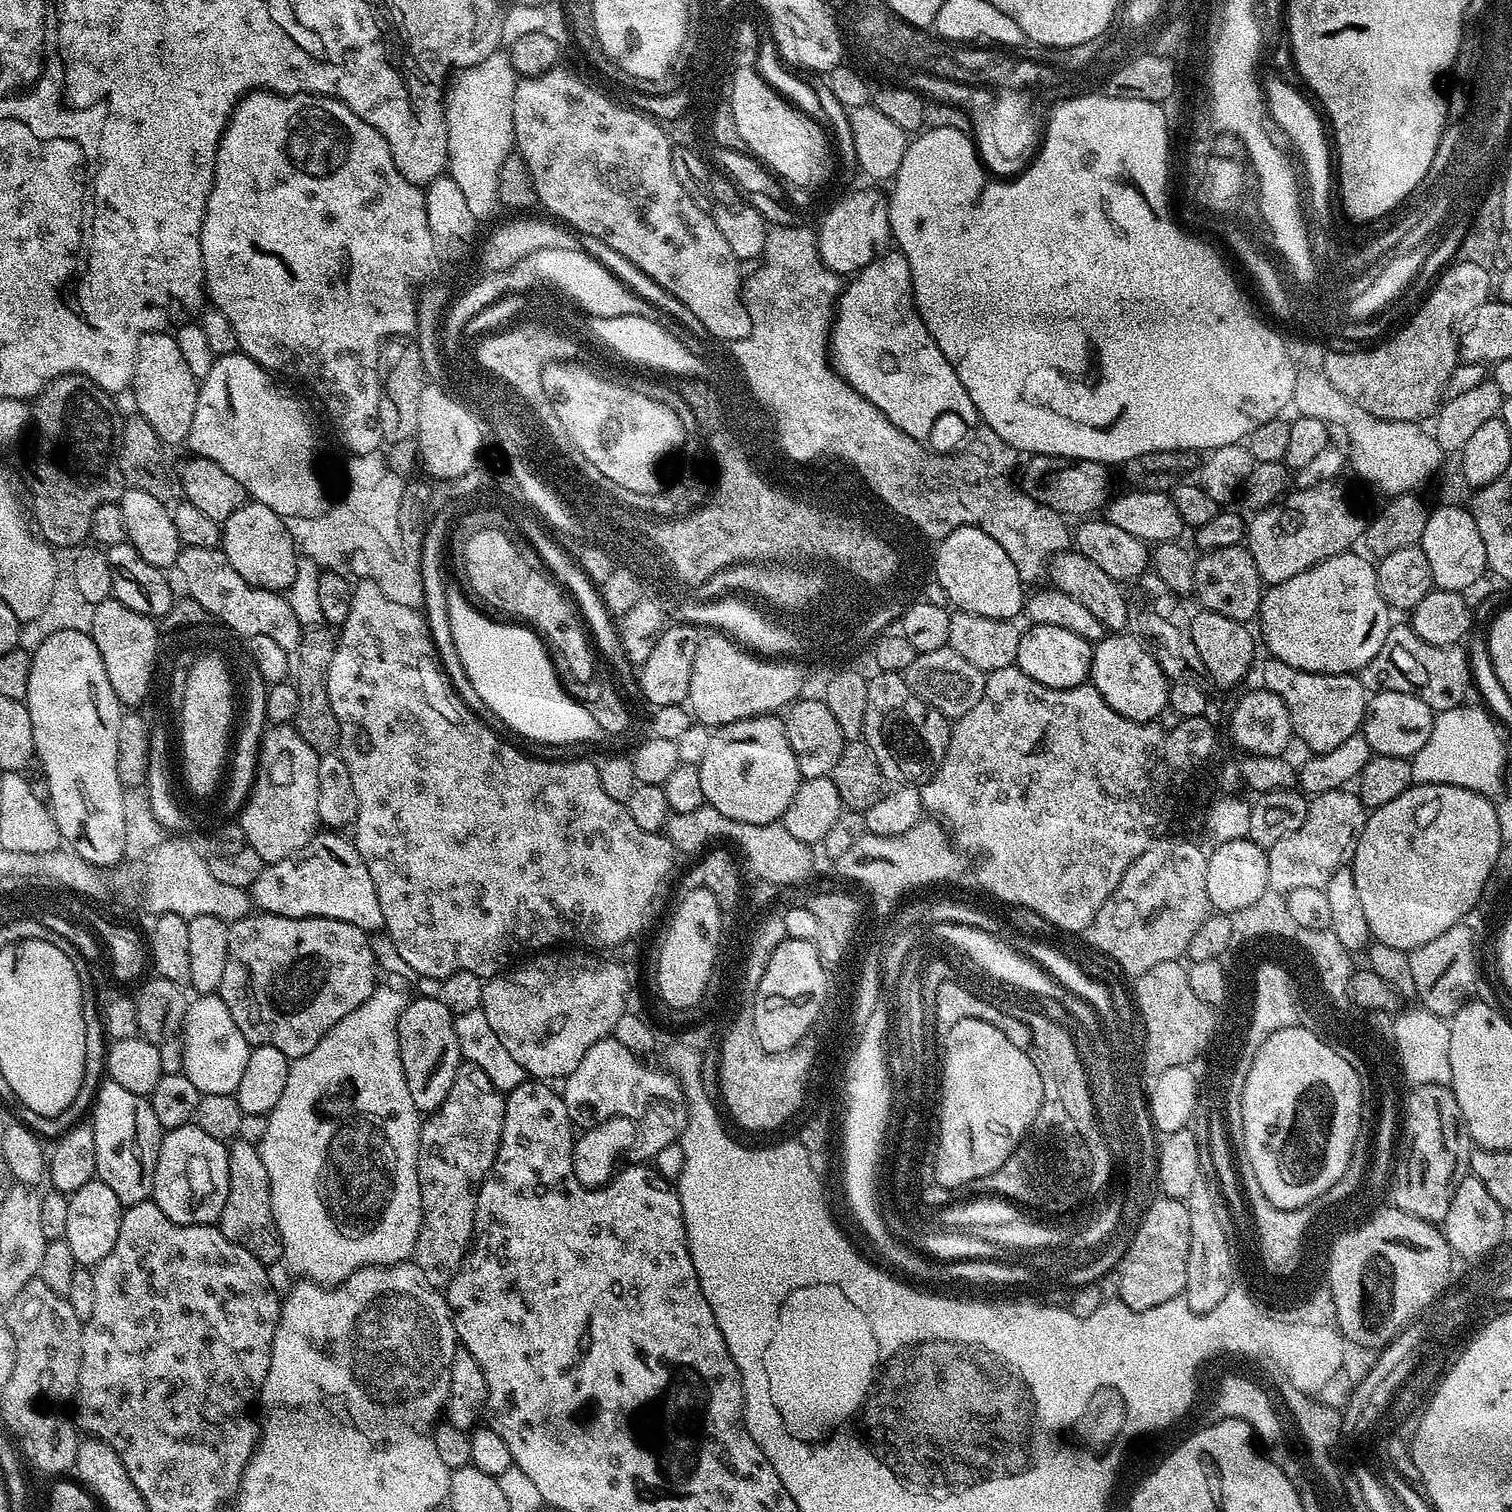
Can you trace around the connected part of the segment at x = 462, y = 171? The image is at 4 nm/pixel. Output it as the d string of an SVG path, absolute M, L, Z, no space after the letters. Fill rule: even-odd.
M504 50L491 52L485 60L467 65L461 72L446 92L447 171L462 190L472 215L484 222L498 209L498 170L514 148L514 90L518 77Z

